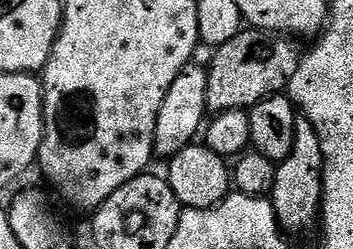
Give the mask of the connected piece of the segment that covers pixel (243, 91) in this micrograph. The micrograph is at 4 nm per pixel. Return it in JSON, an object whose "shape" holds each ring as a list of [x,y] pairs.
{"shape":[[[243,29],[227,45],[216,48],[212,52],[213,60],[207,63],[207,108],[210,112],[243,111],[254,107],[259,101],[269,99],[273,95],[282,94],[288,88],[291,77],[295,77],[295,69],[299,62],[297,47],[292,38],[281,33],[270,33],[256,29]]]}

